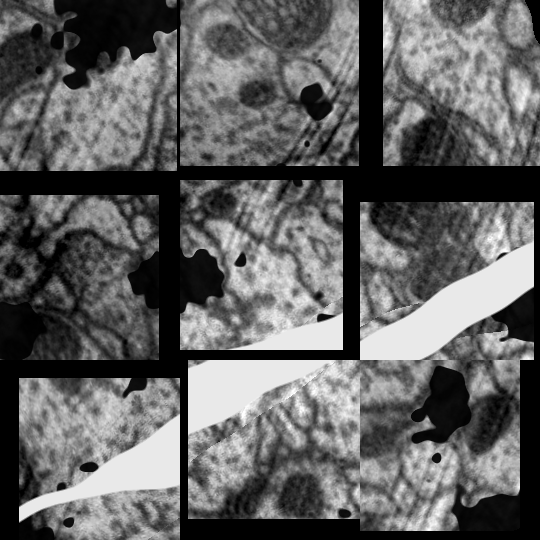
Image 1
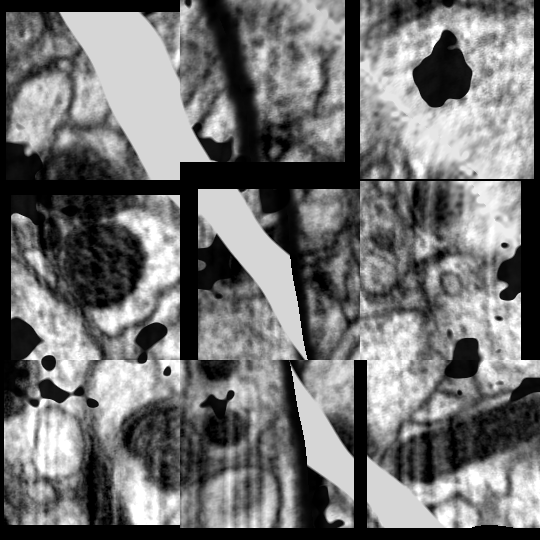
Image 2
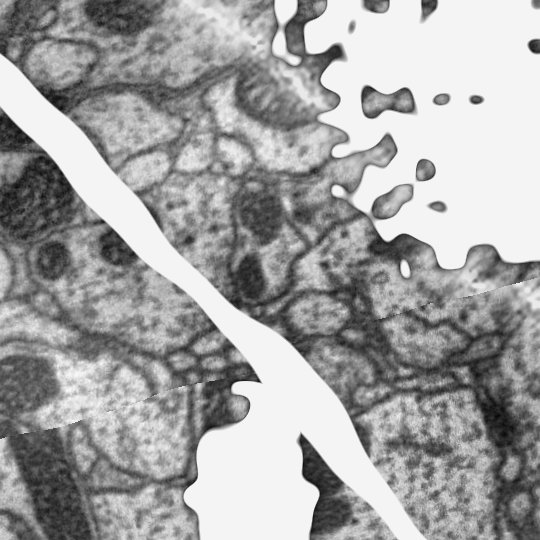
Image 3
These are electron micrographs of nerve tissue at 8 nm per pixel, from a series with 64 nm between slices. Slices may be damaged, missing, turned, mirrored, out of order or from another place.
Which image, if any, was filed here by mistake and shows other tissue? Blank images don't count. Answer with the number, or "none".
none

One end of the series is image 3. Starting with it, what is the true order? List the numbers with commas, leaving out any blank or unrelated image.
3, 2, 1

